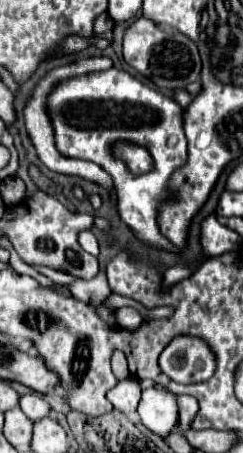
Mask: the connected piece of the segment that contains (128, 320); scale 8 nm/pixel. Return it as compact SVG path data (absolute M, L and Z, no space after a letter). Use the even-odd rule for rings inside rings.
M119 308L115 310L115 318L121 328L129 328L129 330L137 328L143 322L143 316L135 308Z

